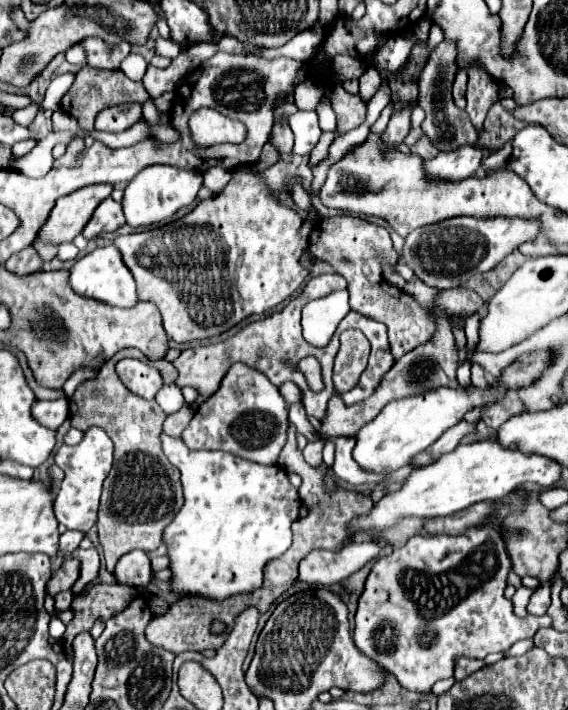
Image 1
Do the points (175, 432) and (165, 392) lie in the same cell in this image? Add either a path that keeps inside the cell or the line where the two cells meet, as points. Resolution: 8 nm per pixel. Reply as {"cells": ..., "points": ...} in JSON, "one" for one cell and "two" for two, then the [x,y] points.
{"cells":"two","points":[[167,416],[170,416],[170,414],[173,414],[174,412],[180,410],[180,408],[182,408],[182,406],[184,406],[185,403]]}

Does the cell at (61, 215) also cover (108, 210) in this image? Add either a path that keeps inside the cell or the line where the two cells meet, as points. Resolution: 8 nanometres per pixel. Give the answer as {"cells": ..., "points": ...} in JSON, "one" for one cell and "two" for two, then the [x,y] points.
{"cells":"two","points":[[82,233],[84,226],[87,226],[88,220],[95,213],[95,209],[100,205],[100,202],[110,197]]}

